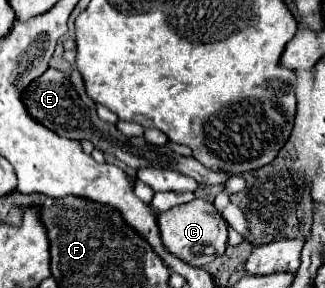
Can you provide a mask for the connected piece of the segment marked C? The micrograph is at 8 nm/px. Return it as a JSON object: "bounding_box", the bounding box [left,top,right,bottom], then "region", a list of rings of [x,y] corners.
{"bounding_box":[157,199,227,267],"region":[[[195,199],[189,203],[183,203],[175,209],[169,209],[167,213],[157,215],[157,223],[161,229],[163,245],[183,261],[195,267],[203,267],[211,263],[213,259],[221,257],[227,247],[227,221],[217,213],[215,205],[207,199]]]}

